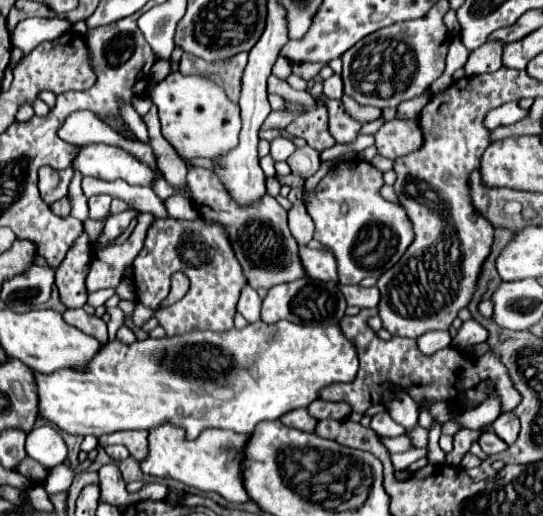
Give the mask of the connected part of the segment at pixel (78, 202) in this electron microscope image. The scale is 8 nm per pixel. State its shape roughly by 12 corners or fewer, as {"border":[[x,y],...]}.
{"border":[[75,169],[69,197],[71,215],[85,223],[89,219],[87,197],[81,191],[83,175]]}

